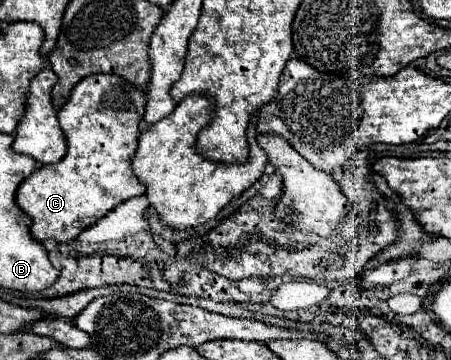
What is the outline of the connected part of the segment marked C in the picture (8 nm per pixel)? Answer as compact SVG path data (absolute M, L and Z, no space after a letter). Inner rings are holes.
M93 74L83 78L71 92L69 102L59 112L59 122L67 138L67 154L55 164L47 164L35 170L19 188L17 204L33 220L31 234L35 240L43 242L53 238L57 242L75 240L85 228L93 226L117 204L145 194L145 186L139 184L131 170L131 160L137 150L139 124L145 114L145 90L121 80L117 74Z

